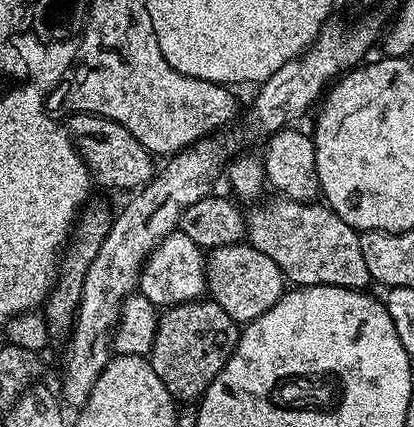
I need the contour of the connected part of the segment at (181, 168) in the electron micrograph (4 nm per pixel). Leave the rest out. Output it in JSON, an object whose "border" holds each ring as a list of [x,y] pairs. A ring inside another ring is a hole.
{"border":[[[373,18],[359,21],[342,36],[337,20],[327,21],[310,47],[310,51],[315,52],[315,58],[309,58],[308,53],[303,53],[296,60],[285,62],[281,70],[277,70],[272,77],[258,85],[259,93],[251,104],[251,113],[241,124],[232,123],[210,138],[199,140],[175,153],[164,163],[167,165],[164,168],[162,165],[161,171],[152,176],[148,184],[138,189],[132,195],[135,197],[117,212],[112,219],[111,229],[85,276],[73,331],[69,336],[71,345],[67,348],[67,365],[63,368],[63,392],[61,391],[62,403],[68,409],[78,410],[85,406],[97,378],[111,361],[115,327],[119,325],[123,303],[139,287],[143,263],[169,233],[178,229],[179,219],[187,207],[216,191],[215,183],[221,180],[228,163],[240,155],[240,139],[243,133],[249,138],[255,135],[266,138],[272,132],[280,132],[281,129],[299,122],[295,120],[301,119],[311,107],[312,111],[328,87],[325,80],[327,56],[331,56],[331,74],[337,78],[364,61],[363,56],[373,42],[378,41],[380,34],[381,28],[379,30],[379,24]]]}

